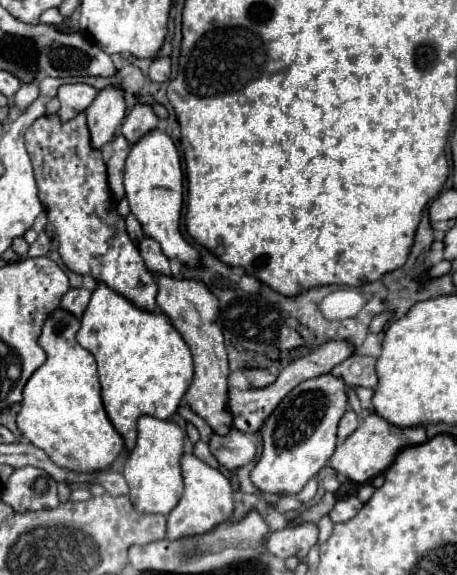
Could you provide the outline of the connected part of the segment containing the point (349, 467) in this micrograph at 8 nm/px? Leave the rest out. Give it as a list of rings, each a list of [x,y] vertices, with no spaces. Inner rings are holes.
[[[371,413],[369,417],[365,417],[361,421],[361,425],[345,439],[345,443],[341,447],[335,449],[333,457],[329,459],[329,465],[345,475],[347,479],[355,481],[355,483],[367,483],[371,481],[373,477],[381,475],[395,459],[395,455],[399,453],[399,449],[403,449],[405,445],[417,445],[417,443],[423,443],[427,439],[425,435],[425,427],[423,425],[417,425],[417,427],[397,427],[397,425],[391,425],[389,421],[385,421],[383,417],[379,417],[377,413]]]

